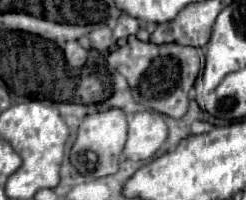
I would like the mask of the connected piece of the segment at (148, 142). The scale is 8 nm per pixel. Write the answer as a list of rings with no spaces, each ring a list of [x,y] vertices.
[[[145,110],[151,114],[137,112],[129,122],[129,136],[123,148],[123,156],[127,160],[149,160],[167,140],[167,124],[163,114],[153,110]]]

